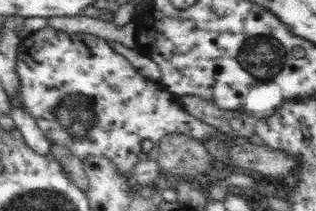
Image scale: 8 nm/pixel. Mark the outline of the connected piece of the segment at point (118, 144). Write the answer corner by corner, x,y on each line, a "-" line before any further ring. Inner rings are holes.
46,27
44,30
30,33
26,38
21,39
19,51
16,55
16,72
18,72
18,83
21,86
21,89
19,90
20,106
36,118
36,123
40,126
41,131
44,132
44,135
46,135
48,140
50,140
51,145
62,144
70,149
72,154
81,159
90,156
104,156
104,158
108,158
108,160
115,165
115,171
120,172
120,174
128,180
132,176
132,171
136,163
140,160
156,159
159,143
166,134
183,133
198,140
205,140
208,138
215,139
216,137
217,129
215,127
212,127
197,117
190,115
179,103
179,97
177,97
177,95
168,92
168,88
166,88
166,86
161,82
152,82
144,78
142,74
140,74
139,71
136,70
128,60
126,60
126,57
118,54
116,50
106,44
105,39
97,36
75,33
74,31
63,33
56,31
51,27
-
146,139
154,143
154,147
152,147
148,153
142,151
142,141
146,141

